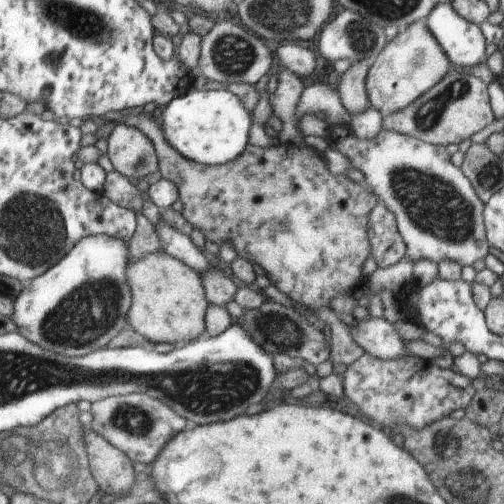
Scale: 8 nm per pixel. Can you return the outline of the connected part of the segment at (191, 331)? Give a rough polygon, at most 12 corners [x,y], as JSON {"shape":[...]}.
{"shape":[[166,252],[130,258],[134,338],[207,334],[204,280]]}

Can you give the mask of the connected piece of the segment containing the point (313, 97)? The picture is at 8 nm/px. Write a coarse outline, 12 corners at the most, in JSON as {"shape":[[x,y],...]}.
{"shape":[[310,83],[303,90],[294,115],[326,115],[329,126],[344,126],[351,116],[336,86]]}

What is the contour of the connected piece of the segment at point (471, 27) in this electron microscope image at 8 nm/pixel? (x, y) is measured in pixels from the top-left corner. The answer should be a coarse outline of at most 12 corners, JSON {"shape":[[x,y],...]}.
{"shape":[[450,3],[427,16],[429,31],[460,69],[486,62],[479,25]]}

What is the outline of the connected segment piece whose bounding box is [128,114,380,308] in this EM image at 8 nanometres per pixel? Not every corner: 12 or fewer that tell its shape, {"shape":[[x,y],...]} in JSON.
{"shape":[[155,146],[184,218],[282,294],[329,306],[368,284],[380,202],[310,148],[223,165]]}

